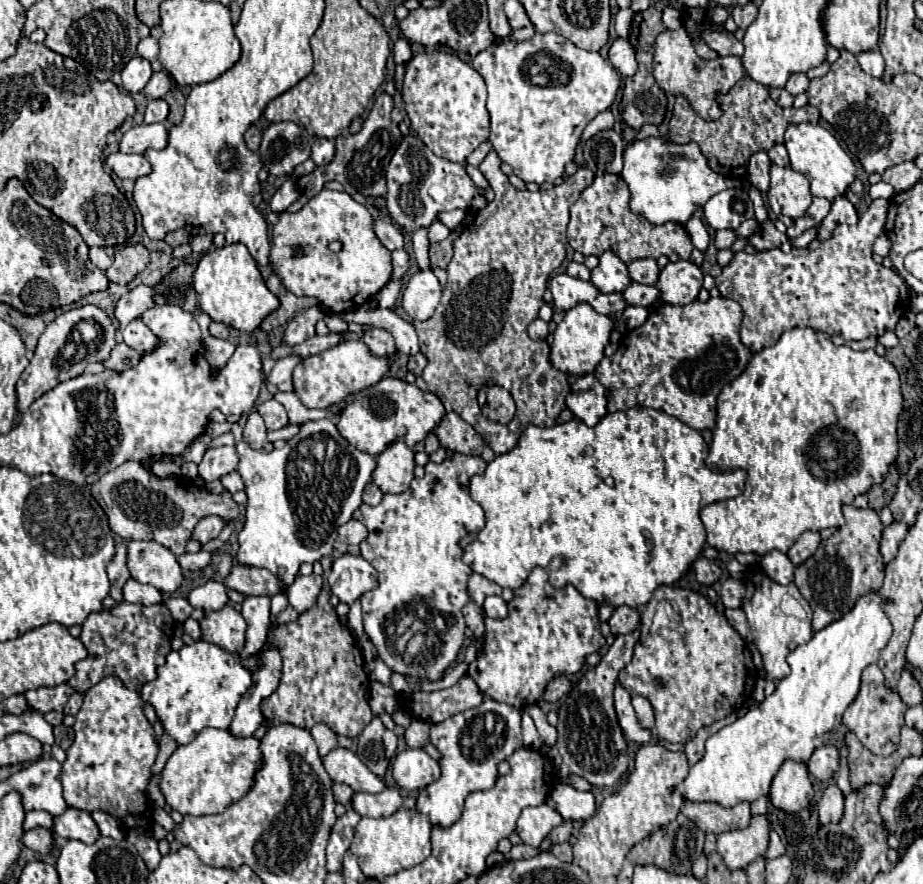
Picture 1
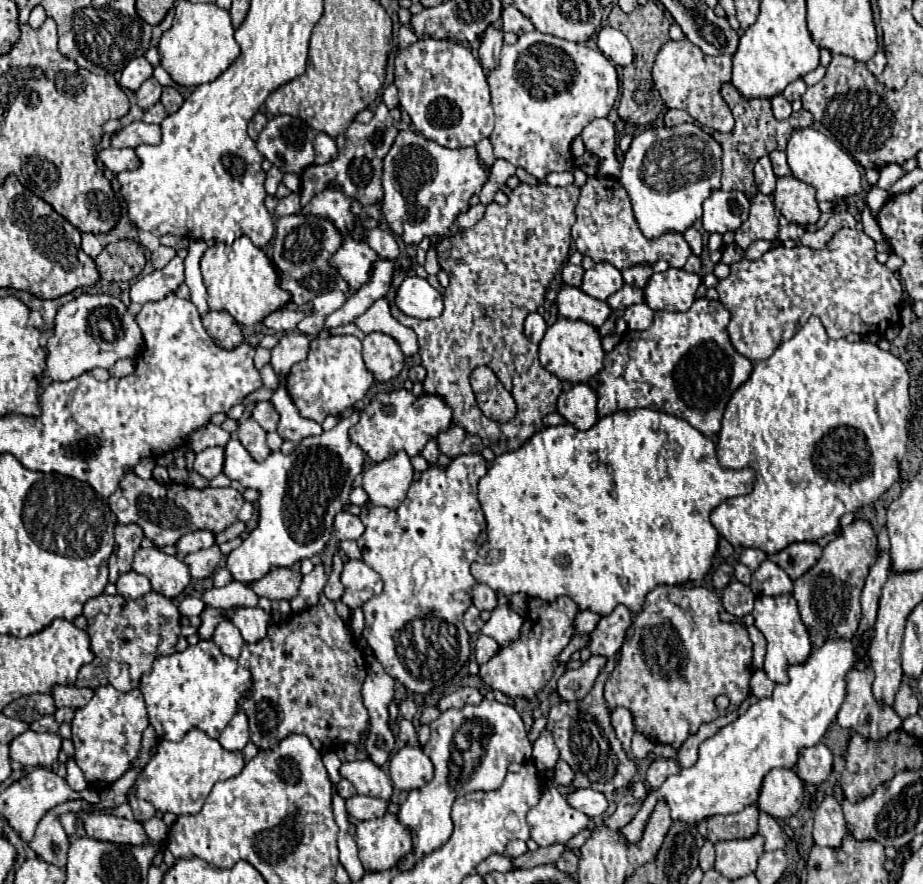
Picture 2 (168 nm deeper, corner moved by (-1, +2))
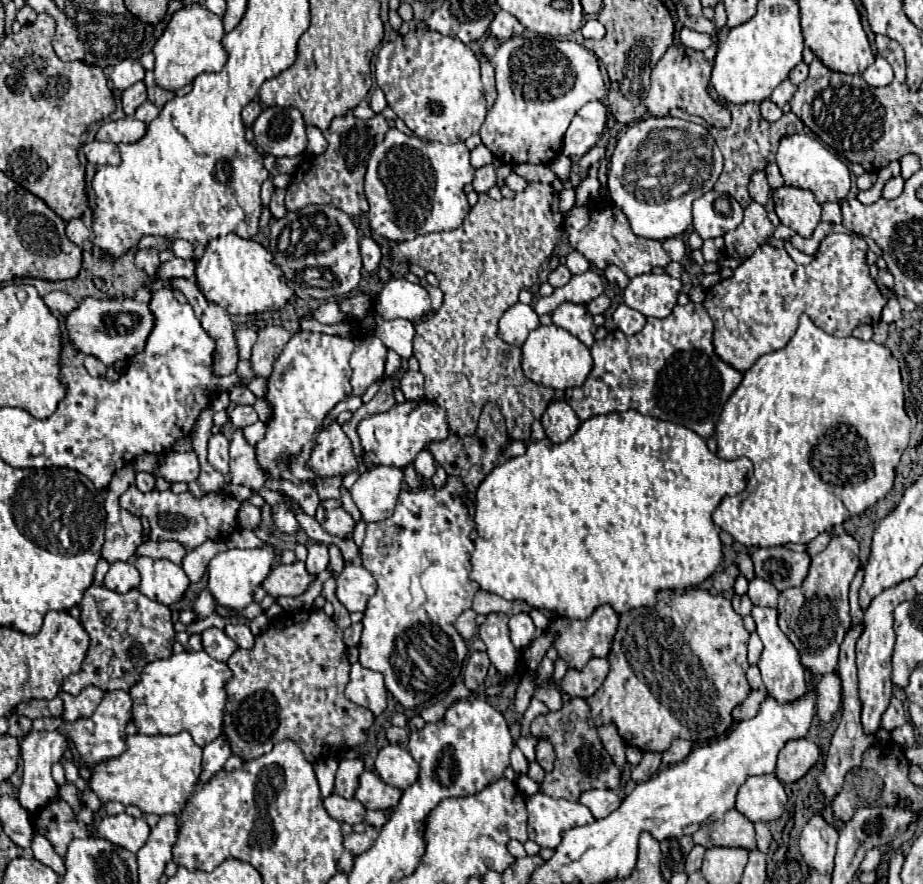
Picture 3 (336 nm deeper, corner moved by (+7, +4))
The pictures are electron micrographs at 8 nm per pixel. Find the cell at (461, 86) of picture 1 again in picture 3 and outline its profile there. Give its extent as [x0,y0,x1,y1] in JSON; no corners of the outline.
[375,28,487,144]

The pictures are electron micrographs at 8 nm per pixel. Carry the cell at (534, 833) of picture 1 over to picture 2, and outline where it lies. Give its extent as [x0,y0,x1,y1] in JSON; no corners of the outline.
[527,778,589,846]

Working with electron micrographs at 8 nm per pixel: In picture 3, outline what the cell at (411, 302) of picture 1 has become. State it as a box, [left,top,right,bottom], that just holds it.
[375,278,431,320]

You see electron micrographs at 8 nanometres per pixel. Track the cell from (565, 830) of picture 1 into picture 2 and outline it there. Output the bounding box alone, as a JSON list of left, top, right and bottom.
[513,842,565,868]

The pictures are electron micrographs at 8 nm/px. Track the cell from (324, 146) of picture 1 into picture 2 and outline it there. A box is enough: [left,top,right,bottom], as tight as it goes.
[313,132,337,164]

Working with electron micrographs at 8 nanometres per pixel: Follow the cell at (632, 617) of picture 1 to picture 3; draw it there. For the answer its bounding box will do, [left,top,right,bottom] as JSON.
[547,606,619,670]

